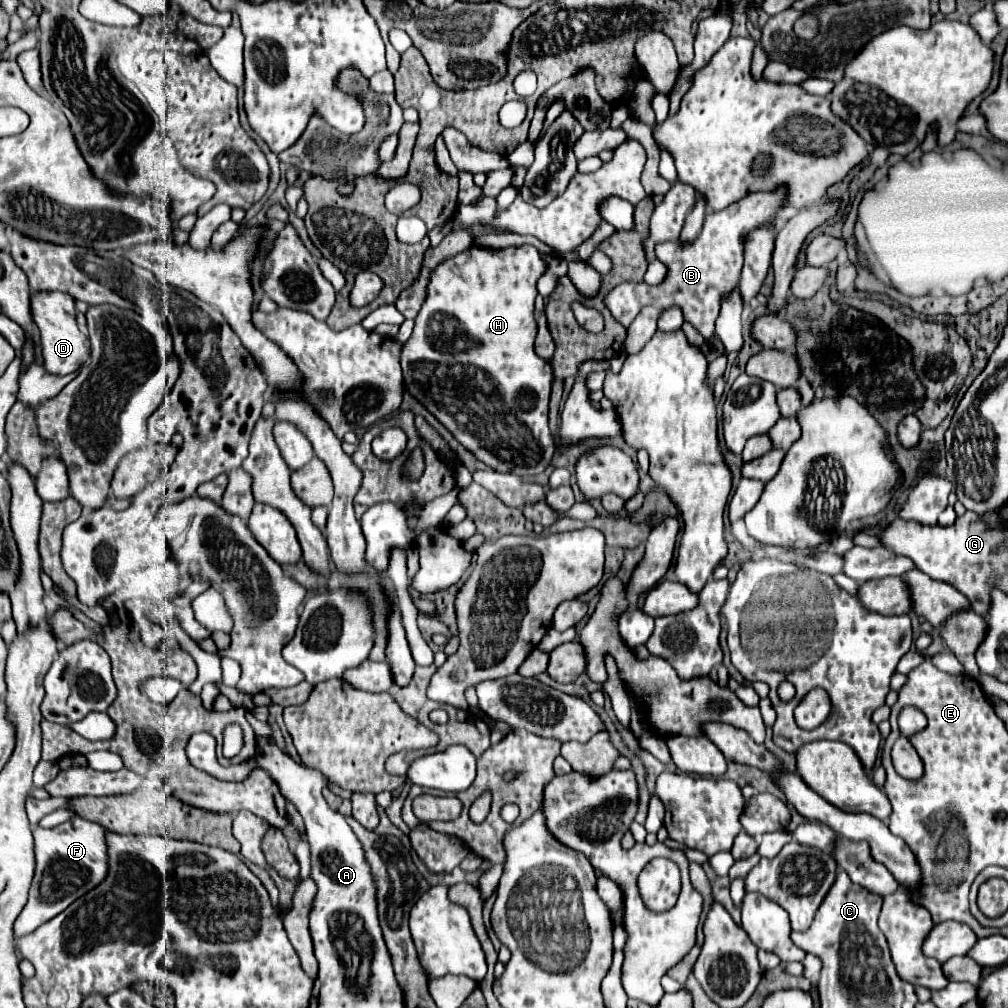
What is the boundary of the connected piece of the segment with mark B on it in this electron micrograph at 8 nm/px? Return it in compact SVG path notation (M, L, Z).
M777 186L769 192L753 192L741 198L741 202L735 202L729 208L707 216L703 222L703 230L695 238L695 242L687 246L683 246L681 242L657 244L655 254L669 268L667 278L657 286L649 286L645 282L623 282L605 296L605 306L609 308L613 318L625 328L645 306L657 306L659 310L677 306L681 308L685 322L695 326L705 338L705 342L711 342L715 338L715 320L719 316L721 302L739 286L745 236L755 228L773 228L777 222L777 214L785 206L785 202L787 186Z

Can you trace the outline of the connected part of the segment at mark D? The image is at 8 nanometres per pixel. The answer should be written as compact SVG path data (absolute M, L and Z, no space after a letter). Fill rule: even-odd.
M57 290L33 292L31 294L31 314L33 314L35 326L39 328L43 366L49 374L57 374L57 376L71 374L89 360L89 348L85 346L87 338L77 328L75 300L69 294L57 292Z

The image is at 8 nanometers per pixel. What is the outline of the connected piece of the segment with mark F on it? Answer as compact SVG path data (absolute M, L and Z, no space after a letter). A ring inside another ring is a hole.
M79 816L49 830L39 826L33 830L37 868L29 890L29 900L15 922L15 938L25 936L33 932L37 926L55 918L69 904L73 904L77 898L81 898L105 880L109 870L105 834L107 830L101 824L89 822Z

